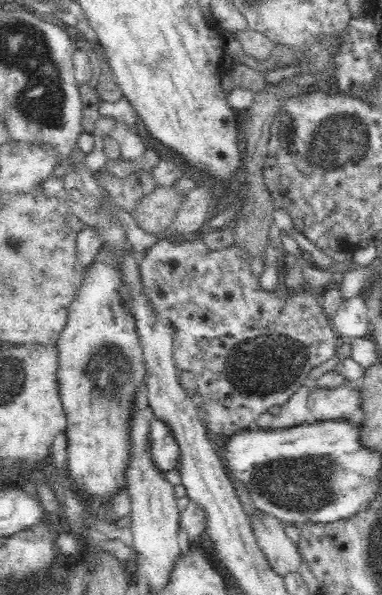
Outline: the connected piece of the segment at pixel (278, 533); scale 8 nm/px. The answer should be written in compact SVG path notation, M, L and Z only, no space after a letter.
M258 507L248 516L258 549L265 555L274 571L282 576L298 571L302 554L288 536L286 524Z

